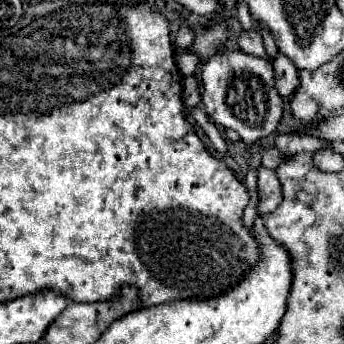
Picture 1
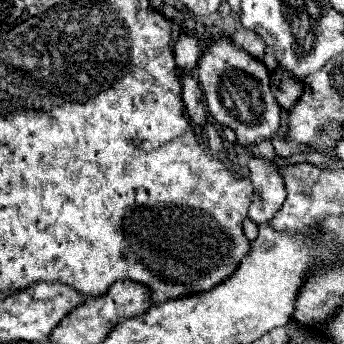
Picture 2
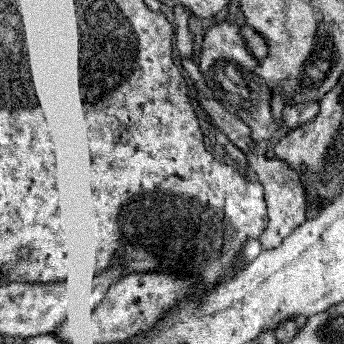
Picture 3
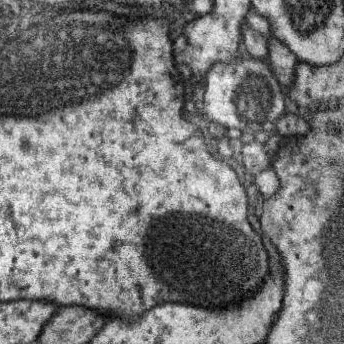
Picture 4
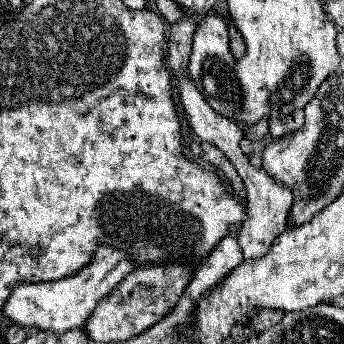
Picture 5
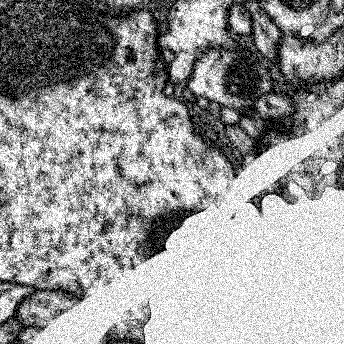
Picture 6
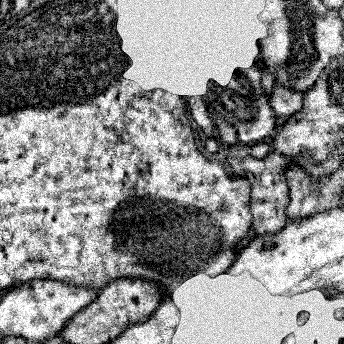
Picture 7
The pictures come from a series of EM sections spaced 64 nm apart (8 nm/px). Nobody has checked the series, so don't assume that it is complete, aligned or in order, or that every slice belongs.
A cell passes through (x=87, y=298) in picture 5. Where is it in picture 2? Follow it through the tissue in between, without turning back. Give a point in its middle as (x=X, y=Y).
(x=29, y=317)

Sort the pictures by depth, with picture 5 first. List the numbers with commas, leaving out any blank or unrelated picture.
5, 3, 7, 2, 1, 4, 6

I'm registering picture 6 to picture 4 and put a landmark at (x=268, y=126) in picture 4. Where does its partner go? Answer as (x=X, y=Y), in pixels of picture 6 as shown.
(x=254, y=109)

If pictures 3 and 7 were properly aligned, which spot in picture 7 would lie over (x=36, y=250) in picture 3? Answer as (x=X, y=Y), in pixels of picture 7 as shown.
(x=51, y=249)

